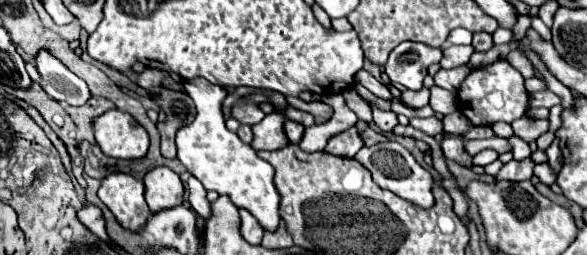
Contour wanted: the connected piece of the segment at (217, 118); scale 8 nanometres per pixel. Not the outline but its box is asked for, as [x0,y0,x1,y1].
[177,77,281,231]

